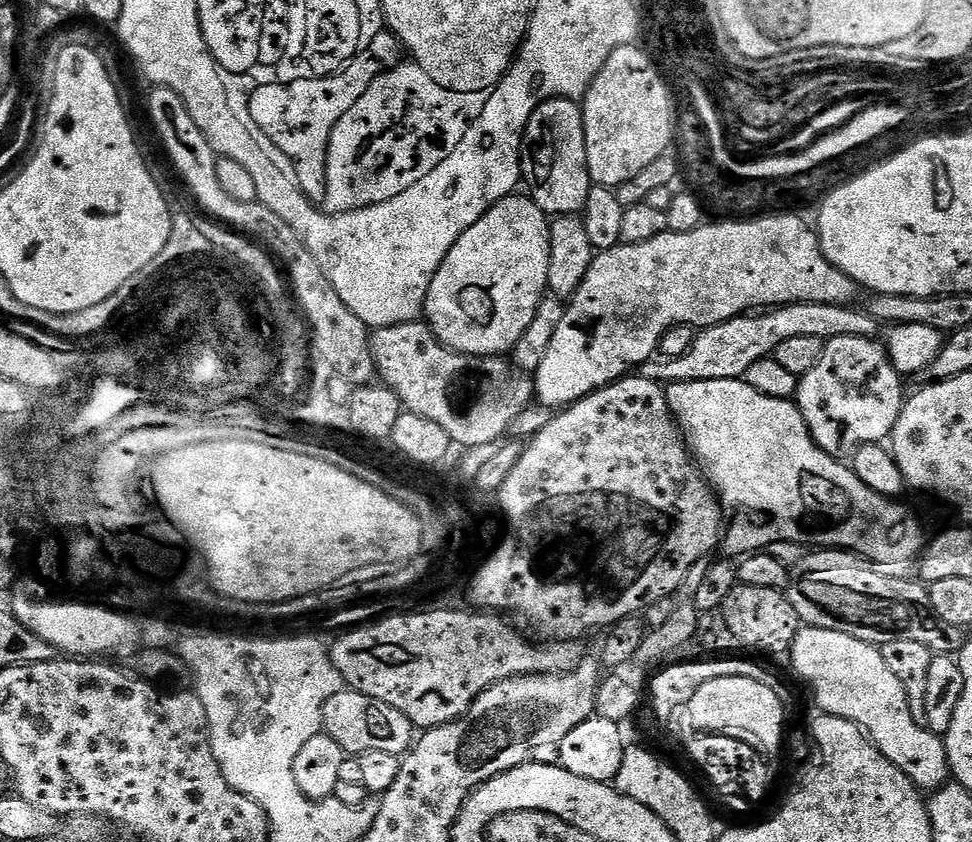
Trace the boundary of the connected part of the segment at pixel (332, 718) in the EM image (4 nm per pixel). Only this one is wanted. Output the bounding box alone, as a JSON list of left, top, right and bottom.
[322,690,414,754]

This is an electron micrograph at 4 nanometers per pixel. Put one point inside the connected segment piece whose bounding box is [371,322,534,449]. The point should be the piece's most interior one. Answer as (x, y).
(475, 399)

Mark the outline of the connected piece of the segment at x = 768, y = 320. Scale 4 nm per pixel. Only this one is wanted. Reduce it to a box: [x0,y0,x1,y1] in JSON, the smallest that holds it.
[638,302,882,382]

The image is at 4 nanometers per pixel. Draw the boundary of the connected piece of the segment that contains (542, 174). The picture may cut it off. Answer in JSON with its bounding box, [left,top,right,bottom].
[520,98,594,217]

